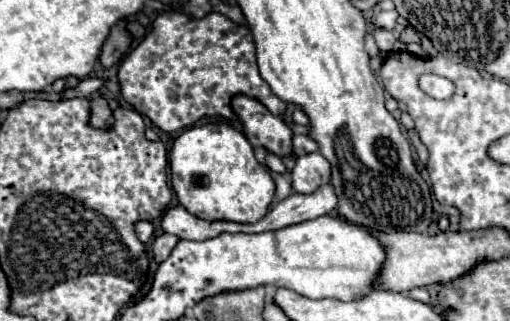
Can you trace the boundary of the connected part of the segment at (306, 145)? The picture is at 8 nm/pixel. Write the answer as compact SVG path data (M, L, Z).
M299 134L299 136L293 136L293 154L295 156L301 156L301 154L309 154L309 152L315 152L319 146L315 146L315 140L307 134Z

